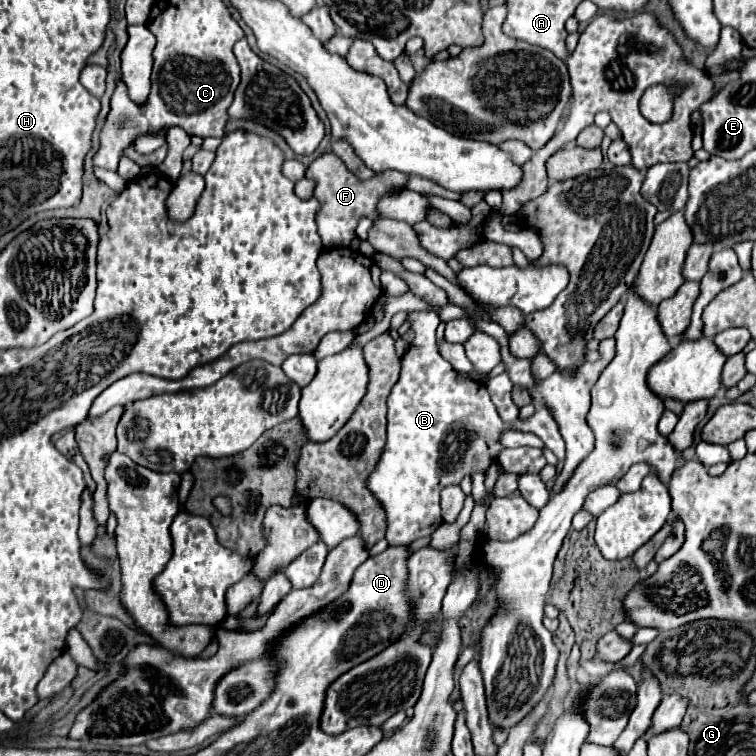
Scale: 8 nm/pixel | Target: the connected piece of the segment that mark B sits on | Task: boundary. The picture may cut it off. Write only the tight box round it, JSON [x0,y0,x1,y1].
[368,312,566,546]

